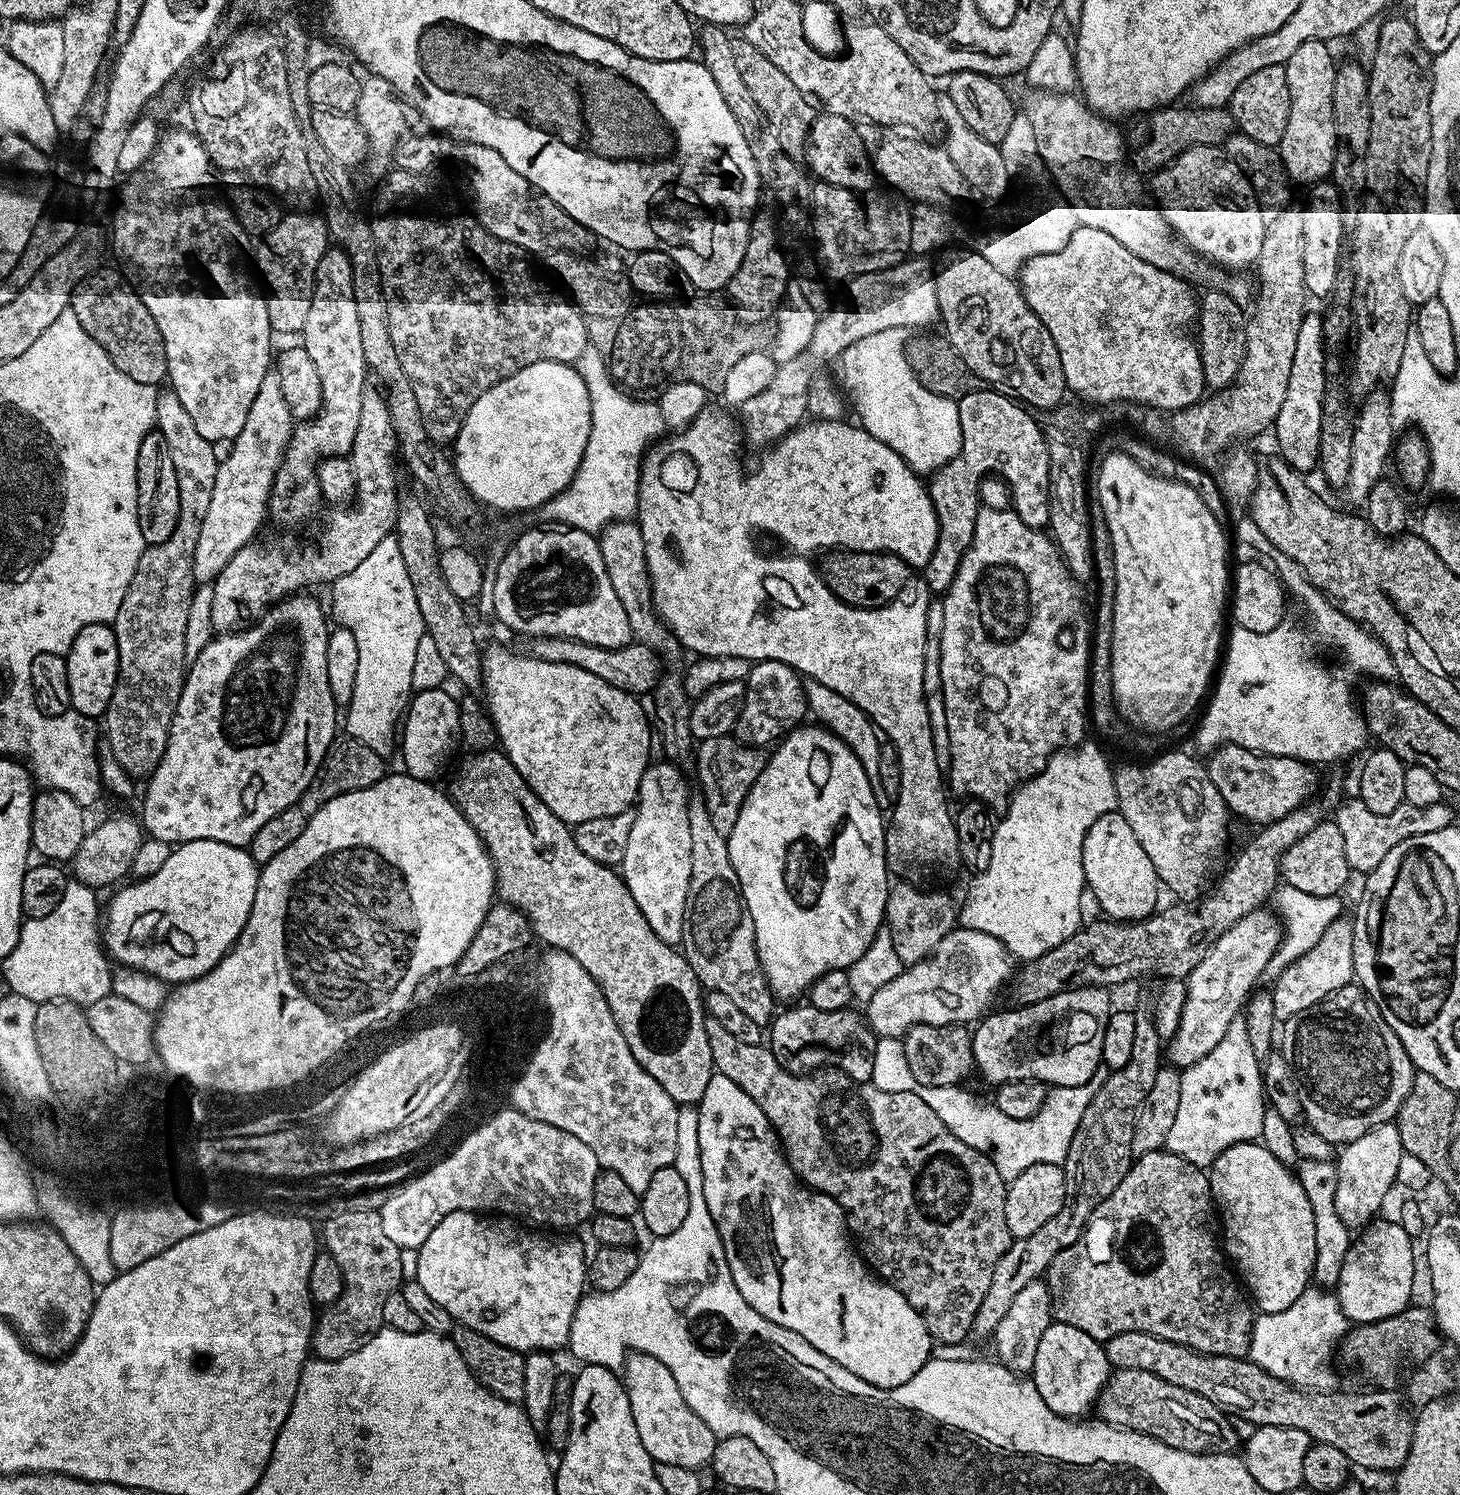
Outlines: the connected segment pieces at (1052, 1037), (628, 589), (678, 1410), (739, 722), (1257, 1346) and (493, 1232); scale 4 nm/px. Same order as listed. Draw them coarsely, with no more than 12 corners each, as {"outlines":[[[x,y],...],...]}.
{"outlines":[[[1104,986],[993,1011],[972,1032],[991,1086],[1088,1086]],[[615,520],[598,539],[633,641],[661,661],[682,655],[652,606],[639,524]],[[629,1351],[622,1379],[653,1462],[711,1465],[718,1438],[669,1368]],[[777,660],[744,681],[735,739],[761,749],[805,723],[805,681]],[[1310,1286],[1255,1317],[1247,1359],[1287,1384],[1337,1387],[1350,1321]],[[446,1214],[414,1279],[516,1352],[567,1345],[586,1252]]]}

